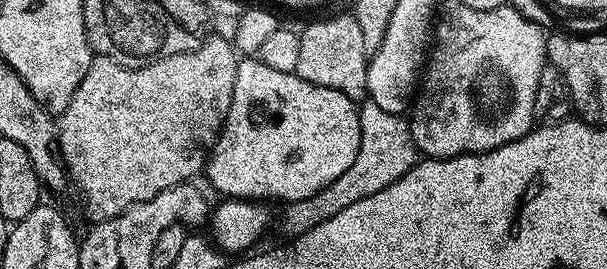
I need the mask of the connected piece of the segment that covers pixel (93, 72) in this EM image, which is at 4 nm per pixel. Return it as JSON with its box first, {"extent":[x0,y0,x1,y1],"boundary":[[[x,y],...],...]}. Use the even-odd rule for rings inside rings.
{"extent":[57,36,240,219],"boundary":[[[218,36],[210,37],[204,37],[196,50],[174,54],[148,66],[128,68],[117,64],[112,58],[92,57],[89,72],[85,72],[85,80],[81,80],[77,92],[73,92],[73,100],[69,100],[69,108],[65,108],[65,112],[57,118],[57,153],[68,179],[83,193],[83,202],[87,205],[88,212],[92,214],[92,219],[116,218],[118,214],[125,213],[130,206],[136,206],[145,200],[153,200],[153,196],[169,188],[180,186],[182,182],[192,181],[196,177],[194,174],[204,169],[211,147],[215,145],[215,141],[219,139],[219,133],[223,131],[223,125],[227,123],[229,104],[233,100],[233,84],[237,80],[237,68],[240,63],[234,45],[228,39]]]}

